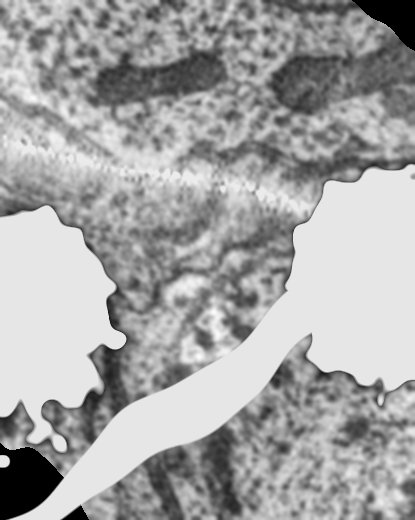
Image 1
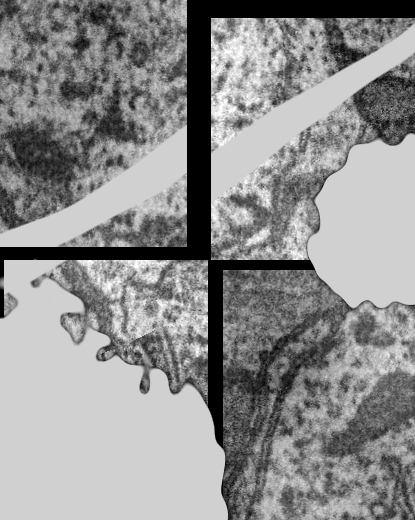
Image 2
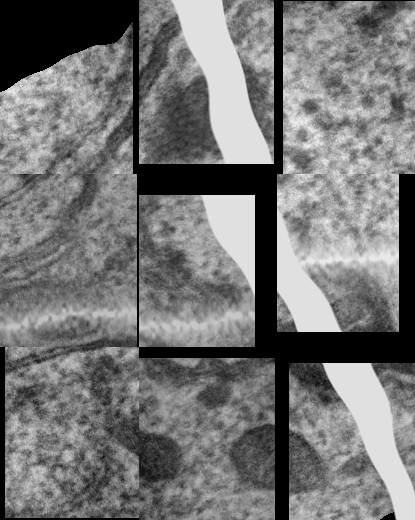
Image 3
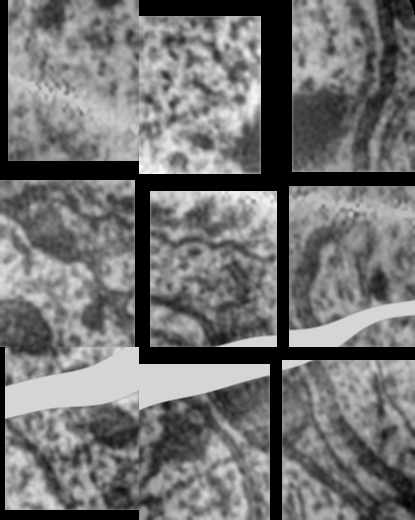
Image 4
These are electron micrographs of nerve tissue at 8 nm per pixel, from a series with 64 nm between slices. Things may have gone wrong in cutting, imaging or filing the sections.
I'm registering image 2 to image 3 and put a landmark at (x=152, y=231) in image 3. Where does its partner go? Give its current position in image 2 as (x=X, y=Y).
(x=126, y=230)

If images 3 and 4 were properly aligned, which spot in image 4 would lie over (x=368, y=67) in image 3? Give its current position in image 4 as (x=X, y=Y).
(x=227, y=37)

